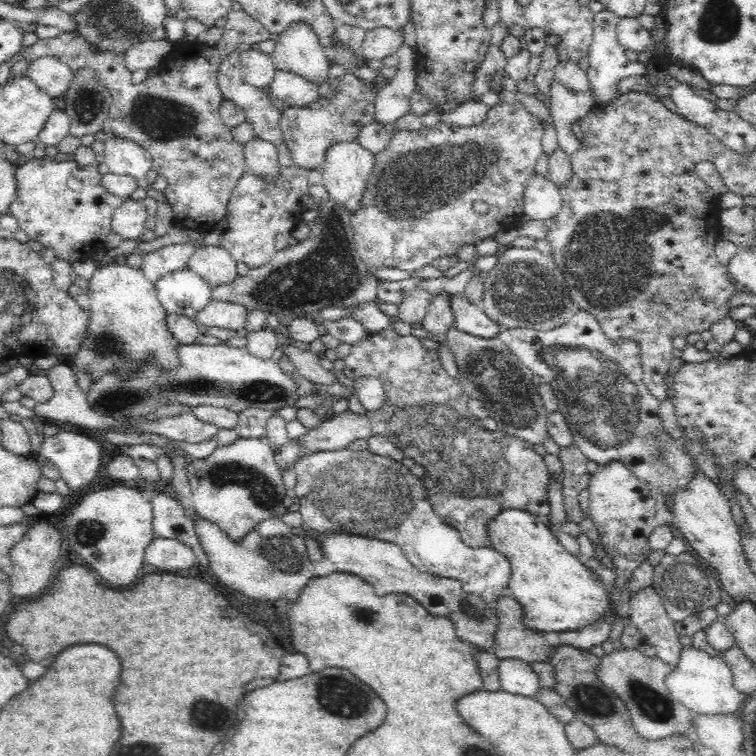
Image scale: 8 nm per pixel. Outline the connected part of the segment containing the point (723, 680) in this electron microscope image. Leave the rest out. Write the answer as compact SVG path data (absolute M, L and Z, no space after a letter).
M683 647L682 656L675 672L666 680L673 700L686 706L693 715L707 717L736 716L741 714L749 696L734 685L732 670L722 657L712 656L695 647Z

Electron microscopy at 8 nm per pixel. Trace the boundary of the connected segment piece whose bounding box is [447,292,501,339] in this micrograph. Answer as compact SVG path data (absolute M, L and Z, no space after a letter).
M462 292L448 294L447 303L454 316L453 327L457 330L485 339L500 334L501 327L493 322L482 308L471 303Z

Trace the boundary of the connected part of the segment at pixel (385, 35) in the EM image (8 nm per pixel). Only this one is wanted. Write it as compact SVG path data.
M374 28L366 31L364 42L362 42L362 52L364 58L369 60L384 60L398 52L400 44L403 42L402 35L392 32L389 28Z

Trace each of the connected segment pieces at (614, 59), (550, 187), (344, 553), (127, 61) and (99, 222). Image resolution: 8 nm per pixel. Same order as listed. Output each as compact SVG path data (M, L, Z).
M602 9L593 16L594 34L587 55L590 66L586 68L586 72L592 98L595 104L600 105L601 108L610 106L610 104L614 104L614 100L618 100L621 95L618 93L618 82L624 78L646 74L646 65L630 62L626 58L625 50L618 44L615 26L620 19L618 14L607 9Z
M534 174L530 178L524 198L524 215L531 220L551 220L562 211L562 198L554 184L547 178Z
M318 534L320 550L326 560L330 560L336 568L336 572L350 573L369 582L378 596L387 594L406 594L418 601L427 611L435 617L446 617L452 621L455 628L455 635L458 640L469 643L481 652L494 652L497 645L497 626L499 616L478 593L470 593L462 588L460 581L434 576L430 573L420 572L407 558L404 551L396 544L374 540L364 536L354 536L353 534Z
M151 38L142 44L132 46L128 52L125 52L123 63L130 72L153 69L165 60L173 48L174 44L168 39L154 40Z
M50 157L32 158L30 162L16 167L17 198L12 202L9 214L16 218L19 229L24 231L30 240L42 242L44 248L50 248L57 259L76 262L87 260L101 247L102 242L110 232L111 220L114 212L123 204L124 200L114 196L102 187L103 176L98 171L98 164L82 166L76 164L75 159L55 161Z

